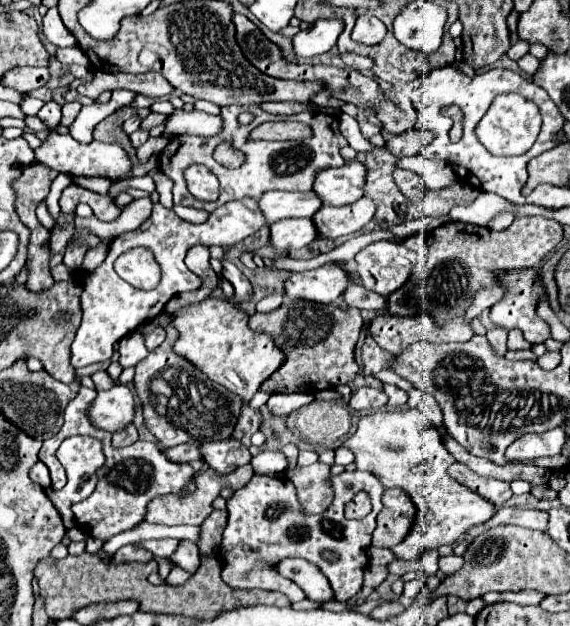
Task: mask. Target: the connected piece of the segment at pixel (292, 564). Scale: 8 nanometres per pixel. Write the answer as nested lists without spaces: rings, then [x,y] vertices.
[[[285,559],[275,565],[277,573],[283,577],[295,581],[307,595],[309,601],[327,603],[333,601],[333,591],[329,589],[327,577],[317,569],[317,565],[305,561],[305,559]]]

